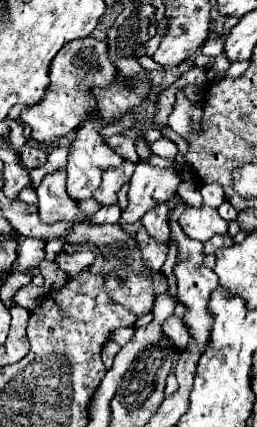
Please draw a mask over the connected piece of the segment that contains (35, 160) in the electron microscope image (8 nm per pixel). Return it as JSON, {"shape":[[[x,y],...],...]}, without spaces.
{"shape":[[[28,138],[26,144],[24,144],[22,150],[20,150],[20,158],[22,158],[22,162],[24,162],[24,166],[26,166],[28,170],[32,170],[32,168],[40,168],[40,166],[46,164],[48,148],[42,148],[42,146],[34,144],[34,142]]]}

